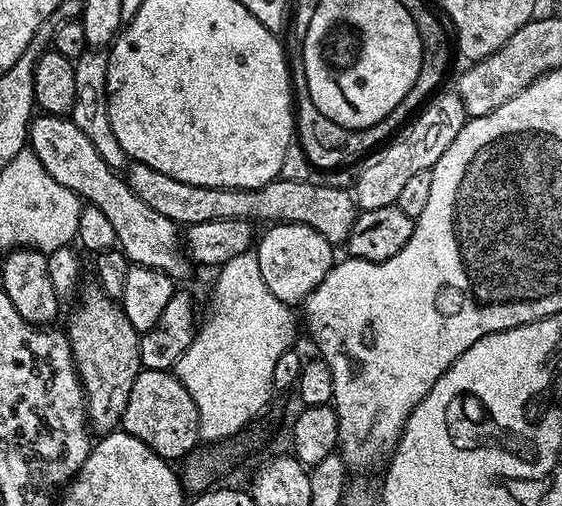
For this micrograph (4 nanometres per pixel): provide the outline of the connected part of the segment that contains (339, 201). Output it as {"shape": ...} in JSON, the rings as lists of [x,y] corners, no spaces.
{"shape":[[[132,161],[125,170],[125,179],[130,189],[137,194],[141,202],[146,202],[153,210],[180,226],[197,225],[201,222],[219,220],[267,220],[266,222],[307,224],[317,234],[321,234],[332,246],[346,245],[349,232],[353,230],[353,222],[357,215],[357,205],[354,195],[343,188],[334,188],[331,184],[310,184],[307,180],[286,180],[280,178],[271,180],[263,187],[240,188],[238,186],[193,186],[192,183],[178,182],[172,176],[162,174],[156,168],[145,163]]]}

